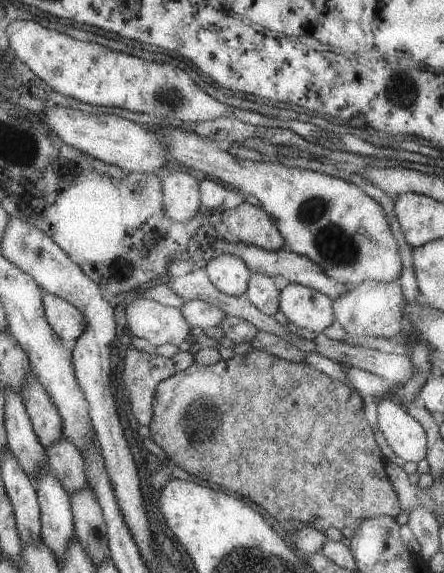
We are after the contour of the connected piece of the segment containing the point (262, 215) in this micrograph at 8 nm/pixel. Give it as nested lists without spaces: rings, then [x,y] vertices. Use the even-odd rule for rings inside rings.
[[[242,202],[234,208],[224,209],[221,220],[228,232],[241,242],[264,250],[280,250],[286,247],[283,235],[267,211]]]

